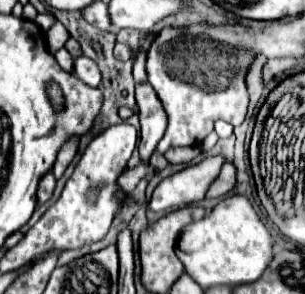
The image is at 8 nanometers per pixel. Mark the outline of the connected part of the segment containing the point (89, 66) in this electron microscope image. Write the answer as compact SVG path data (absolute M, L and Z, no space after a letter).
M80 56L76 58L76 64L74 64L74 74L86 82L88 86L98 86L100 84L100 70L98 70L98 64L86 56Z

